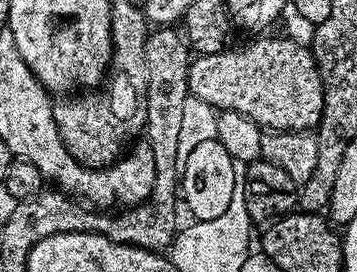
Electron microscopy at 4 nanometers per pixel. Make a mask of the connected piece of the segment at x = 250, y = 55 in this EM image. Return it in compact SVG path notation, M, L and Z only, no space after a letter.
M280 37L280 39L258 39L247 47L230 50L223 49L211 55L198 55L189 64L187 85L191 96L207 102L218 111L244 113L263 129L308 131L317 128L324 109L324 83L322 74L318 72L318 62L314 60L314 52L309 46L297 44L287 37Z

